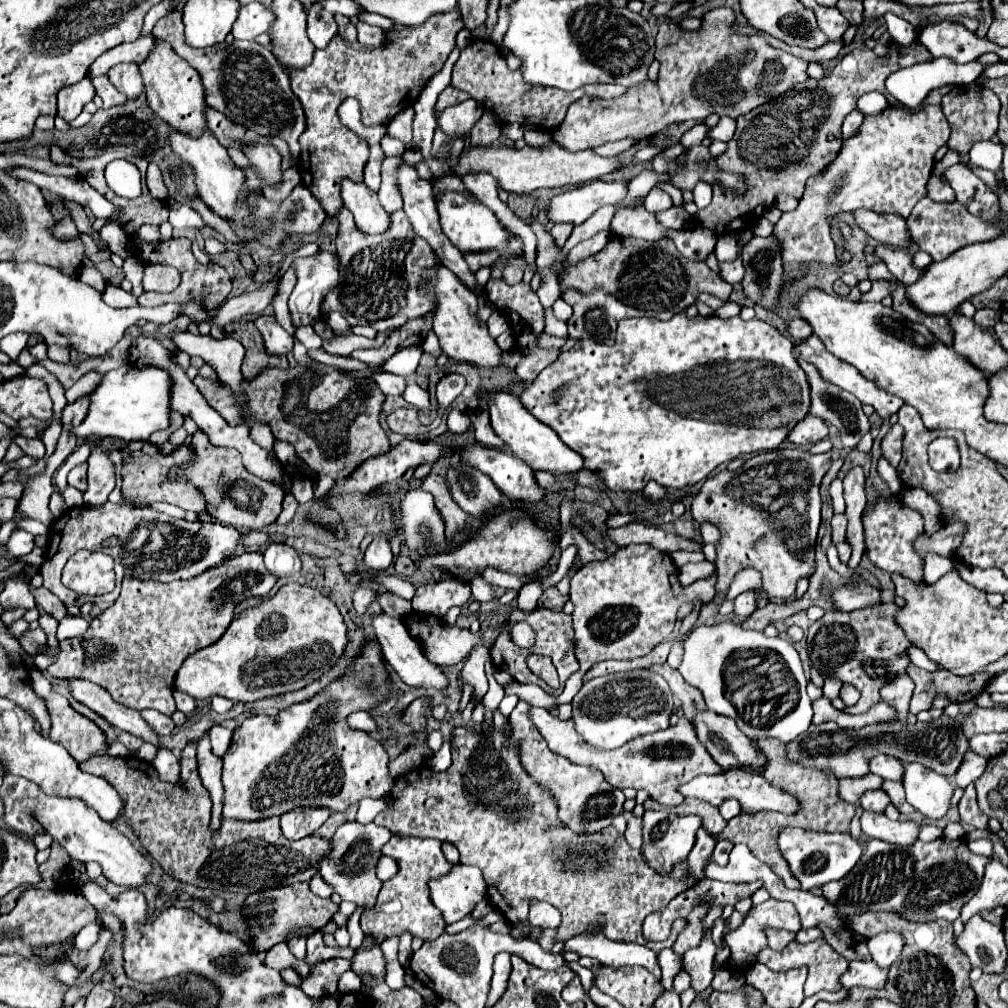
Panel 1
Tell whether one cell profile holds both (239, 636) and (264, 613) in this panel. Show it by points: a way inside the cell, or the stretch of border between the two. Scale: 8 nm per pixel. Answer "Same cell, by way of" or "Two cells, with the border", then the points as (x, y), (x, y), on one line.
Same cell, by way of (250, 621)

